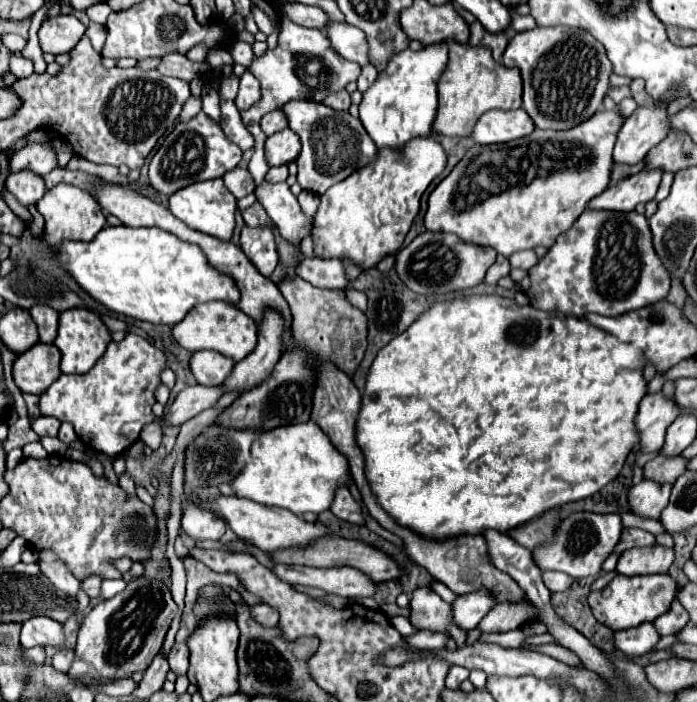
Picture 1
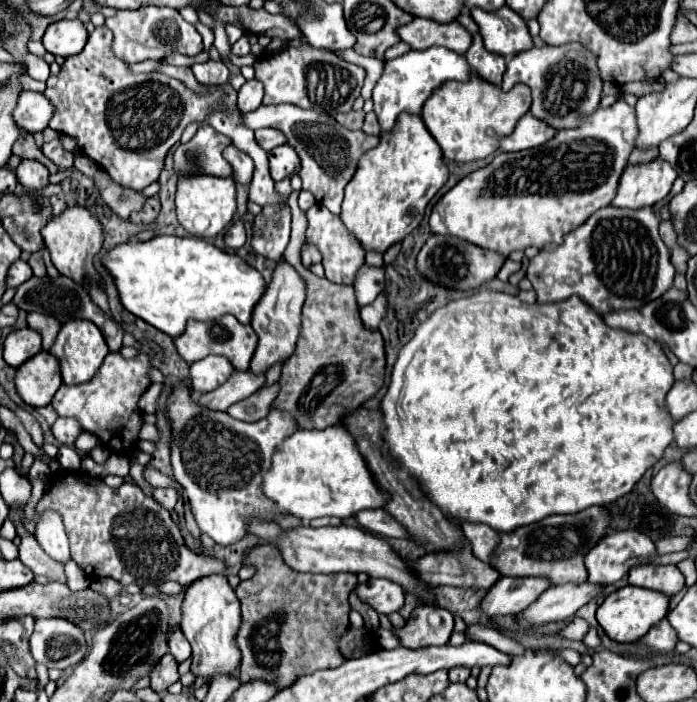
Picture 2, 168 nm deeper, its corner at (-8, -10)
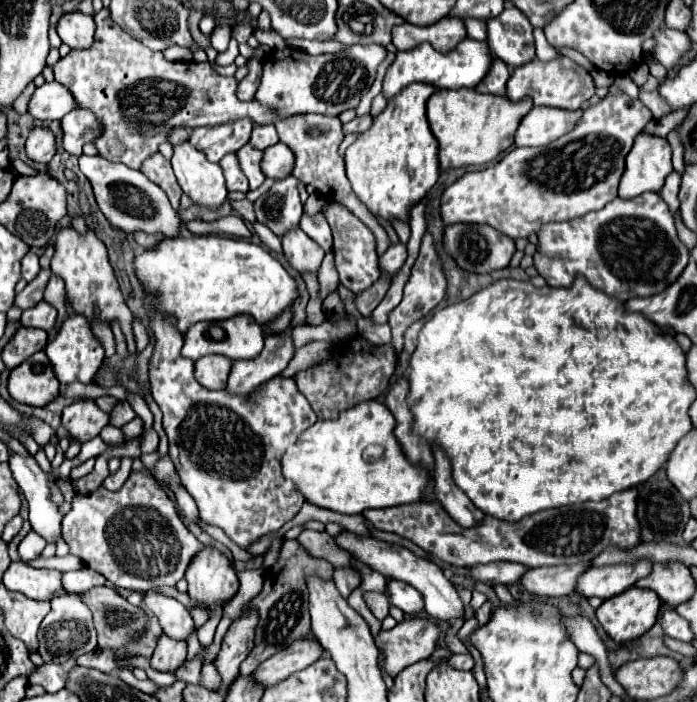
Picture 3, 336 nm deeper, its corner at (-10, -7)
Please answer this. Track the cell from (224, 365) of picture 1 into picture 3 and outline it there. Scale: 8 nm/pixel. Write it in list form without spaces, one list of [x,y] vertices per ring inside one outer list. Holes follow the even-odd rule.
[[[210,354],[210,356],[202,356],[196,362],[196,368],[198,368],[196,380],[202,386],[206,386],[208,390],[224,390],[232,362],[226,356]]]

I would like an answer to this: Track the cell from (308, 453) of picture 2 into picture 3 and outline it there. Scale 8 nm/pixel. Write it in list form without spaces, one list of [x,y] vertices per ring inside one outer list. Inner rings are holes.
[[[376,400],[362,402],[342,412],[336,420],[318,420],[314,426],[306,428],[296,444],[284,454],[282,474],[306,502],[340,514],[362,514],[366,508],[418,502],[422,500],[422,488],[426,486],[426,476],[422,476],[418,468],[410,468],[406,456],[398,452],[398,442],[394,440],[394,416],[390,416],[390,410]],[[372,444],[382,446],[384,454],[374,462],[366,462],[362,454]]]

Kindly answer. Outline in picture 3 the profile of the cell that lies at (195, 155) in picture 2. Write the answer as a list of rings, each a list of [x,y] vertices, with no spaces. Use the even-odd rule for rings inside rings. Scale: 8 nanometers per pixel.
[[[236,120],[234,124],[218,124],[218,126],[202,126],[192,130],[192,146],[206,154],[210,162],[220,162],[222,156],[230,152],[238,152],[252,134],[254,124],[250,120]]]

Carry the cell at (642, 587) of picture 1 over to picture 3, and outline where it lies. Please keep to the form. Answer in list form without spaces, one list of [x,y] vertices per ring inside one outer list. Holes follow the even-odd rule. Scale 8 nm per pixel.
[[[632,586],[604,600],[596,616],[608,636],[622,644],[646,634],[656,624],[660,606],[662,602],[654,590]]]

